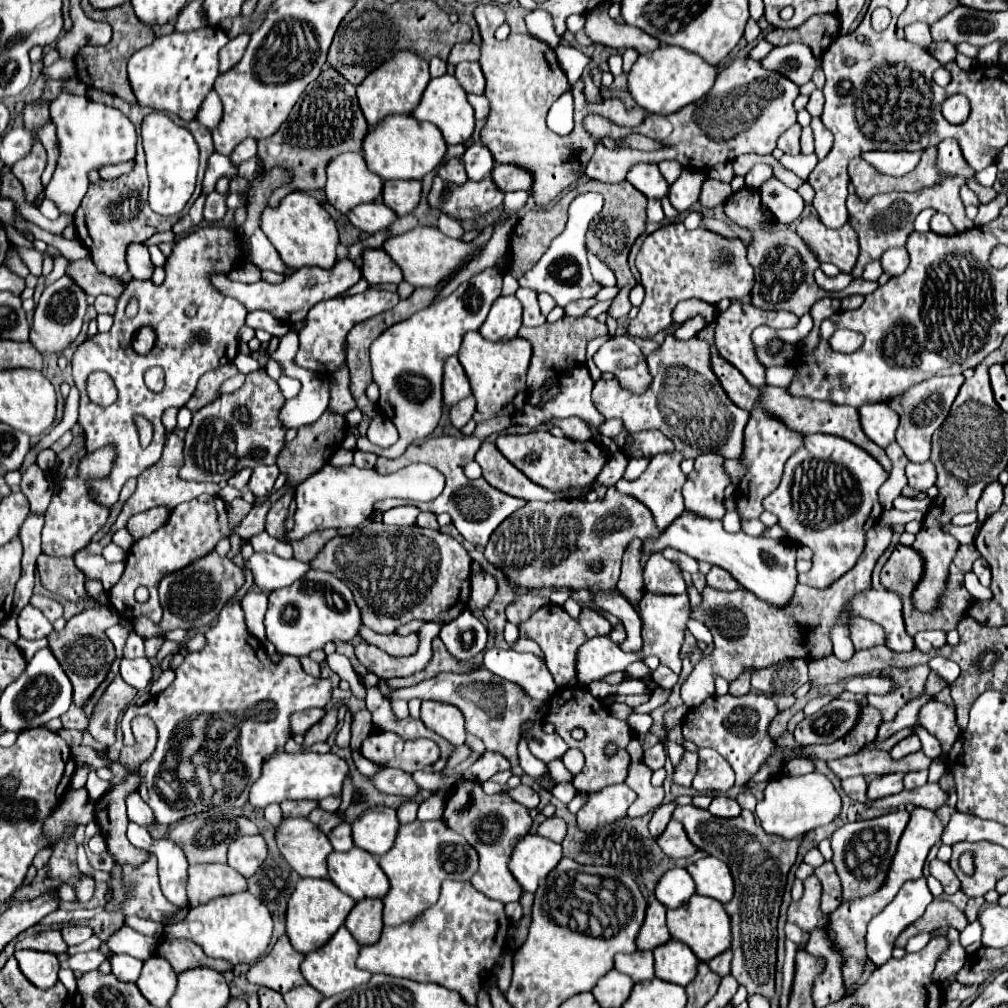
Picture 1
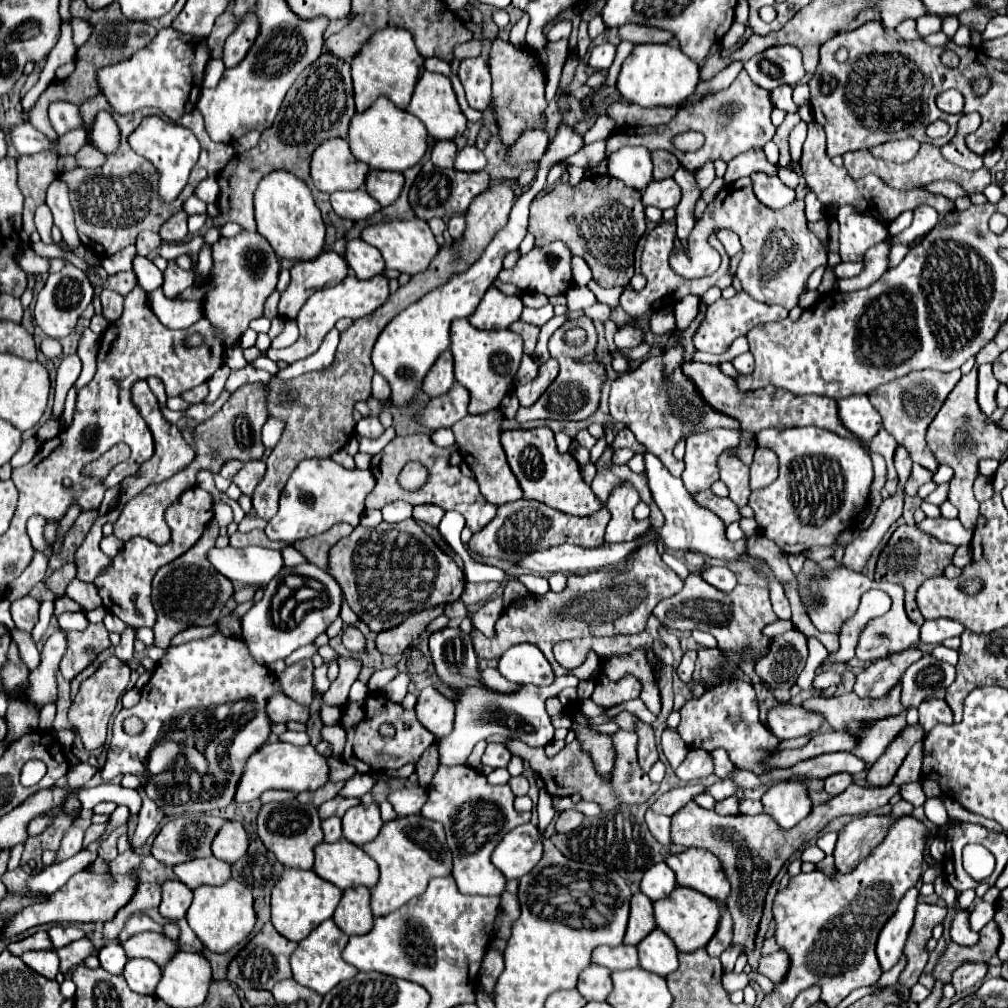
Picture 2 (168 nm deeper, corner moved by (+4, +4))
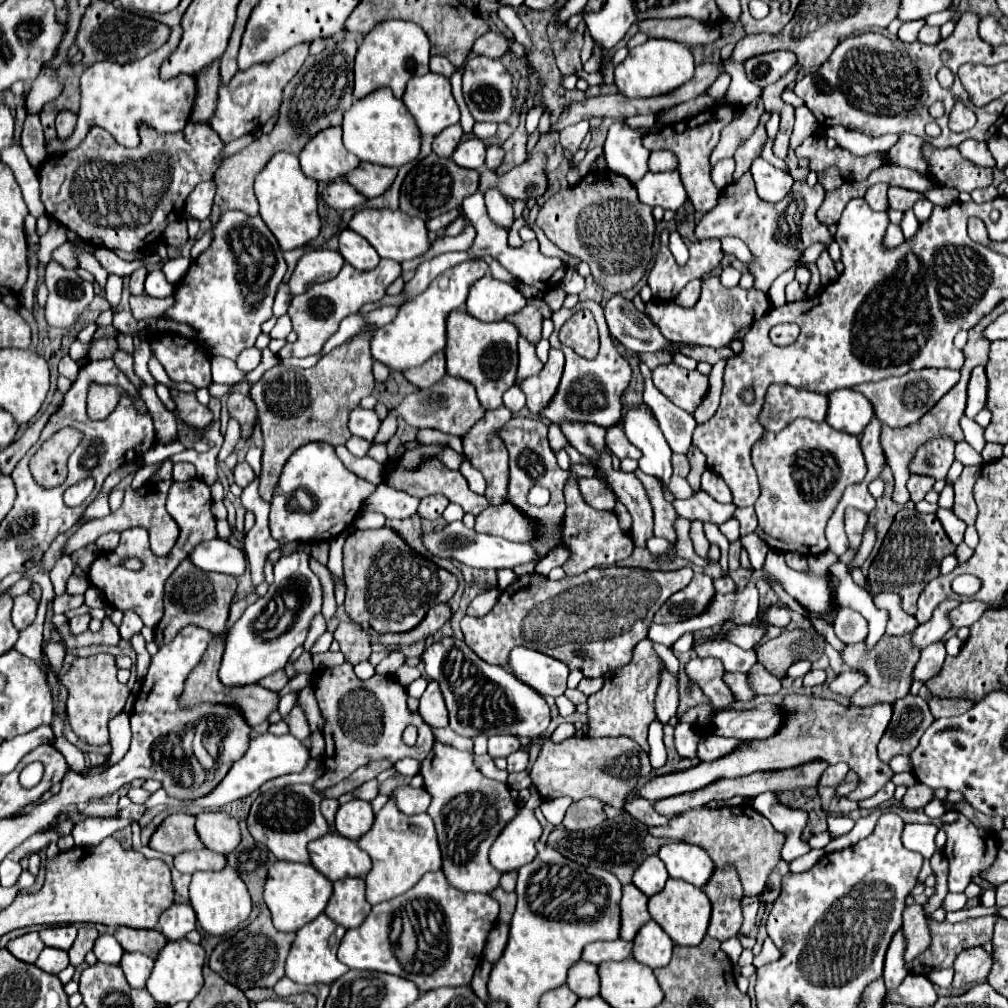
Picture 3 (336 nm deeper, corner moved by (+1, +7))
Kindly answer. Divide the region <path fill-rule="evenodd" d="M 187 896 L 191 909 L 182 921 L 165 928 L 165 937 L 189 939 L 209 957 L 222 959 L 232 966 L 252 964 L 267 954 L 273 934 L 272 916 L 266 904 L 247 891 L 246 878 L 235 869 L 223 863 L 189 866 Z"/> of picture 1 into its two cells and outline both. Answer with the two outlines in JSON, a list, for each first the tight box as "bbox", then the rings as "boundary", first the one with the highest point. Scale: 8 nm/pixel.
[{"bbox":[187,864,247,907],"boundary":[[[197,864],[188,868],[187,896],[191,907],[244,890],[247,890],[246,878],[227,864]]]},{"bbox":[164,890,273,966],"boundary":[[[244,890],[191,907],[182,921],[165,928],[164,935],[168,938],[189,939],[202,947],[203,953],[209,957],[222,959],[235,966],[238,963],[252,964],[267,954],[273,934],[272,927],[273,919],[266,904],[250,891]]]}]

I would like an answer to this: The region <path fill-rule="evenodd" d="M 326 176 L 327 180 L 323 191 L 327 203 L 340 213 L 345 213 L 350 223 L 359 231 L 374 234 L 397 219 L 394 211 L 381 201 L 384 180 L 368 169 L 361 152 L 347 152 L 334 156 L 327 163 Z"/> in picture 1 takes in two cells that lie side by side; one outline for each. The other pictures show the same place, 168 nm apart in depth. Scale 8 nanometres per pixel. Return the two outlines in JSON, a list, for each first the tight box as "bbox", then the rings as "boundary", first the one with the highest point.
[{"bbox":[325,152,384,213],"boundary":[[[361,152],[334,156],[327,163],[326,176],[325,199],[340,213],[381,198],[384,180],[368,169]]]},{"bbox":[346,198,397,234],"boundary":[[[381,198],[371,203],[360,203],[346,212],[350,223],[359,231],[374,234],[393,223],[397,216]]]}]

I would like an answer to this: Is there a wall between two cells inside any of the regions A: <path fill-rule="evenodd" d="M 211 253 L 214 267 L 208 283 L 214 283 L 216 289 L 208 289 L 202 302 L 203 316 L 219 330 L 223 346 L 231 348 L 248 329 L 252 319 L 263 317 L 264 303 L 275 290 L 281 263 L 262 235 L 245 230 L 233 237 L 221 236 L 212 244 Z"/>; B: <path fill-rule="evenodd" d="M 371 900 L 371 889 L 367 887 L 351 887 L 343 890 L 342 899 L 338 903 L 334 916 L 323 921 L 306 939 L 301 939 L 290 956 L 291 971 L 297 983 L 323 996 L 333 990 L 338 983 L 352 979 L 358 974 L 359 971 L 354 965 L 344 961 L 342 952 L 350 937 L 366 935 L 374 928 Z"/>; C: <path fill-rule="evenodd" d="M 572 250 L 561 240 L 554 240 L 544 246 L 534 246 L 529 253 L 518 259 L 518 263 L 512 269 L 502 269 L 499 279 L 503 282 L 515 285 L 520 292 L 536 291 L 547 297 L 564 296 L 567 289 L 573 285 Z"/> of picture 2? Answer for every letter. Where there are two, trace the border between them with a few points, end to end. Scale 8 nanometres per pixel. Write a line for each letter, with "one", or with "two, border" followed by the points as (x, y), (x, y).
A: one
B: two, border (331, 919), (339, 928), (348, 938)
C: one

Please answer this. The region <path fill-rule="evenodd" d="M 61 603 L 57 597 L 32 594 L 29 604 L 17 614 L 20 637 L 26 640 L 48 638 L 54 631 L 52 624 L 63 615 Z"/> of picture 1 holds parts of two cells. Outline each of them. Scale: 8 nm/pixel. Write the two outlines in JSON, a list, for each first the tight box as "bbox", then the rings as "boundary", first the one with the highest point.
[{"bbox":[29,594,63,624],"boundary":[[[32,594],[32,598],[30,598],[29,601],[29,604],[32,604],[33,607],[37,607],[39,611],[42,611],[44,617],[52,622],[52,624],[63,615],[63,606],[61,603],[62,601],[57,597],[44,597],[44,595],[37,594]]]},{"bbox":[17,604,54,640],"boundary":[[[32,604],[25,605],[17,615],[17,624],[21,638],[26,640],[48,638],[50,633],[54,631],[52,622],[48,621],[42,611],[39,611],[37,607],[33,607]]]}]

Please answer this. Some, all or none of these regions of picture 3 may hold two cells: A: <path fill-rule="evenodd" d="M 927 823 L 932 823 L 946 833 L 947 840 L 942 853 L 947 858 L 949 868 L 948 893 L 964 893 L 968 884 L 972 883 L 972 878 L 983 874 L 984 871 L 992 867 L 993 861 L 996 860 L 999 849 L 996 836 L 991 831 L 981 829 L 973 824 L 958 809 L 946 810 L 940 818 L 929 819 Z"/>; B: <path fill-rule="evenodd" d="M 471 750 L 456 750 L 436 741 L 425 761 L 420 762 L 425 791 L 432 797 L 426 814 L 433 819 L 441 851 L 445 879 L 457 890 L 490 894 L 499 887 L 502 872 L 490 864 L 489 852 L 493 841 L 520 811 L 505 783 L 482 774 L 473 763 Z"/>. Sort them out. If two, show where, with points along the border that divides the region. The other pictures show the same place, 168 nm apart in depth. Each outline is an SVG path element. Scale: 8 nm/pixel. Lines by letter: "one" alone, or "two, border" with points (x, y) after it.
A: one
B: one

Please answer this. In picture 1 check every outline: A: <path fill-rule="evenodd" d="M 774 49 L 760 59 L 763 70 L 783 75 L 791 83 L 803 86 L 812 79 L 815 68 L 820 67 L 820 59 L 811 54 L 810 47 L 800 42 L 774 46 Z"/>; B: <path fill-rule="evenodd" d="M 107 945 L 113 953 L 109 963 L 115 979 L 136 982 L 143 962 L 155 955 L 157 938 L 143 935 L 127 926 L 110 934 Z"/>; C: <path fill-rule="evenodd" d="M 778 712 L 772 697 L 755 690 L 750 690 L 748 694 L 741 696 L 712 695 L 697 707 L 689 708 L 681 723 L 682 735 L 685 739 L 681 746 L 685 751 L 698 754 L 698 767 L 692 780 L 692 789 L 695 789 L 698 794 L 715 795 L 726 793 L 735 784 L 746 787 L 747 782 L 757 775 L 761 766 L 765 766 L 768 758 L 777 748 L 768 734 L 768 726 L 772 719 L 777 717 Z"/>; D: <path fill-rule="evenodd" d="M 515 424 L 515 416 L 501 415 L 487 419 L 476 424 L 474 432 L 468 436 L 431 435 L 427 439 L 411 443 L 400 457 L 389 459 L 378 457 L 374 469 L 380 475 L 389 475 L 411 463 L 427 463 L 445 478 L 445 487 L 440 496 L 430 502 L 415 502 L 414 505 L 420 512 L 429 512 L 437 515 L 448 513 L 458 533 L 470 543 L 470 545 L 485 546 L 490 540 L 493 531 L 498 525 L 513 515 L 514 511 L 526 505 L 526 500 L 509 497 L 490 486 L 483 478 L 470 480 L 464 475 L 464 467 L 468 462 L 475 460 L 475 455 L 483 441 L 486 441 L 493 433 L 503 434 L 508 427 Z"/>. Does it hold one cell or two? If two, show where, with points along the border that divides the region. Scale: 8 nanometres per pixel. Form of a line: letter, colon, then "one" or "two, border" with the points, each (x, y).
A: one
B: two, border (113, 954), (124, 952), (143, 961)
C: two, border (685, 740), (687, 738), (697, 747), (713, 748), (729, 764), (734, 773), (735, 783)
D: one

